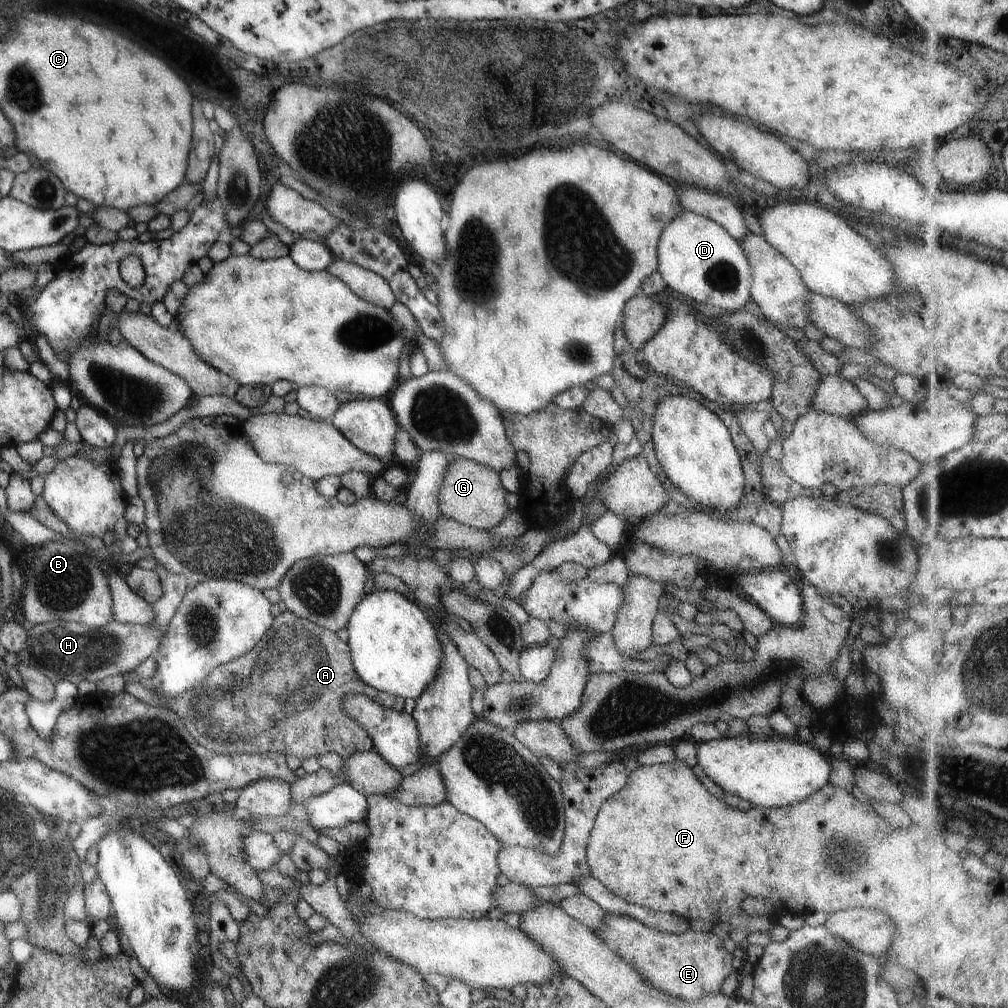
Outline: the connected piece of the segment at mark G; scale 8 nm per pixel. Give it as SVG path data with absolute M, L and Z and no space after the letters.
M461 457L454 458L443 472L441 488L437 494L440 516L477 530L488 531L507 515L505 492L503 475L495 472L493 468Z

